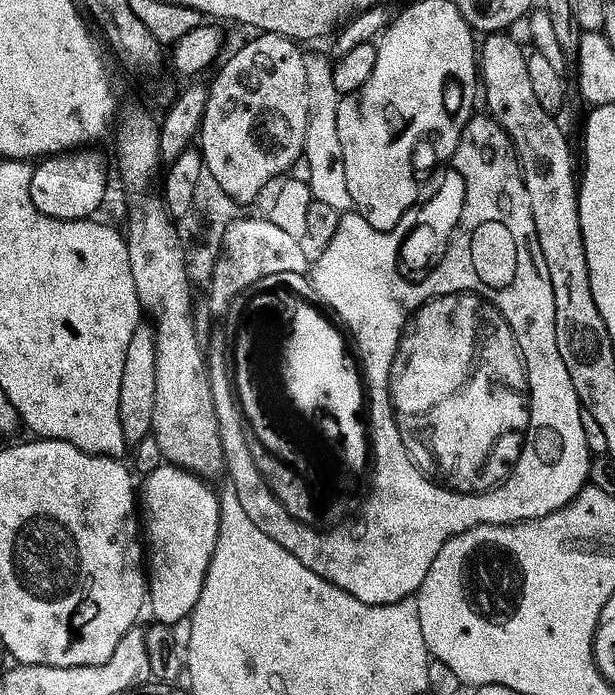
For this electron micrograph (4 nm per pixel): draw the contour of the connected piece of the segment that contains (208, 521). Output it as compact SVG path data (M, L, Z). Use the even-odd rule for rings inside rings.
M161 466L154 474L150 474L146 478L148 484L148 520L146 516L146 572L150 579L147 581L148 591L150 593L150 604L156 607L155 623L167 624L169 626L177 626L191 617L193 610L196 608L196 600L202 598L202 586L204 585L204 575L210 570L210 562L212 561L212 552L218 546L218 530L220 529L220 496L214 494L206 486L203 479L197 478L187 471L183 471L178 467Z

